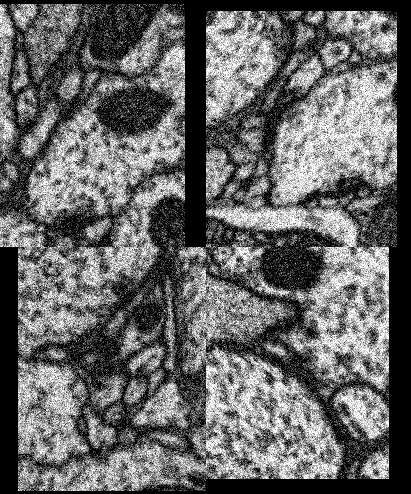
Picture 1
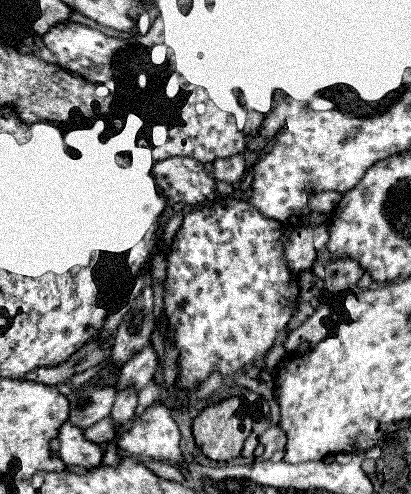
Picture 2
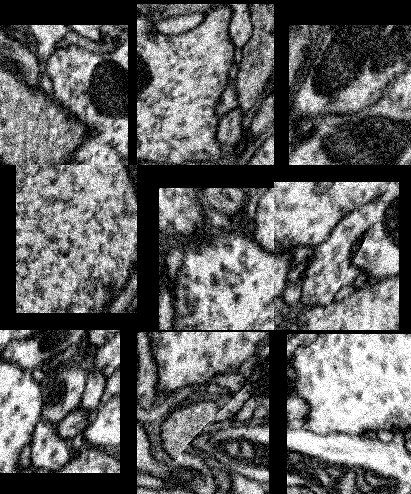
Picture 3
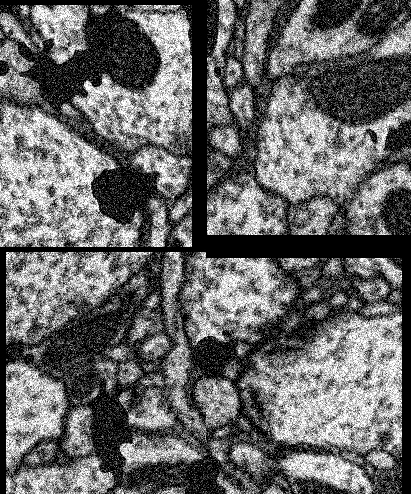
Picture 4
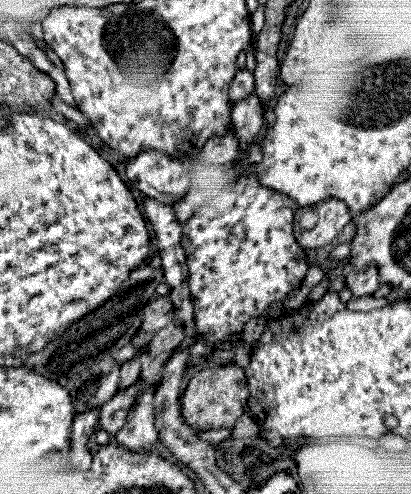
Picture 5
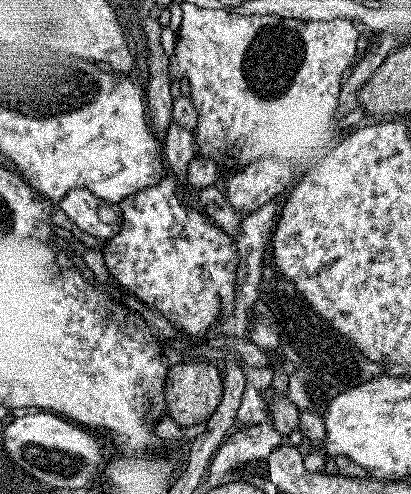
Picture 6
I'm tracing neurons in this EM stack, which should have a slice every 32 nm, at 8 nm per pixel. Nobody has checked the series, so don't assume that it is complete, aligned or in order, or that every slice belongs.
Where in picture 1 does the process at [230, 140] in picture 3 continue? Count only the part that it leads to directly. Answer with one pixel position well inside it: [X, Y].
[28, 105]

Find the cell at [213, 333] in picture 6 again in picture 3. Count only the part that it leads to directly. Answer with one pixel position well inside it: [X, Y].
[114, 355]

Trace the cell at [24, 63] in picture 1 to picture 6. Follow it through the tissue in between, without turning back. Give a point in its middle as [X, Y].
[183, 109]

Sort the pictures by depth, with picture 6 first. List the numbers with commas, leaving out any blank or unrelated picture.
6, 5, 4, 3, 2, 1

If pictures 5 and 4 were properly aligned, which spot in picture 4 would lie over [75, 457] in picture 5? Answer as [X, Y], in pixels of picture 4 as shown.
[74, 445]

